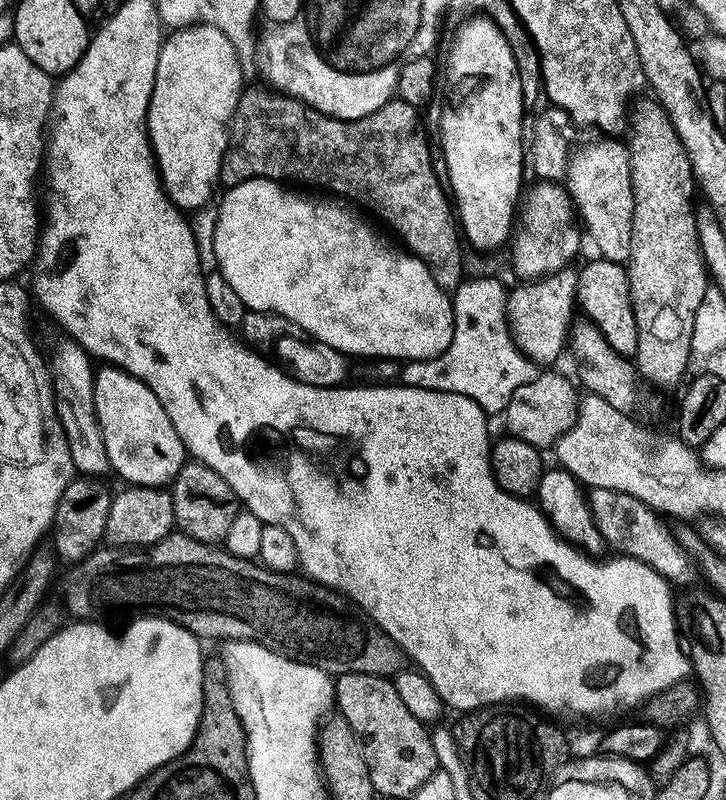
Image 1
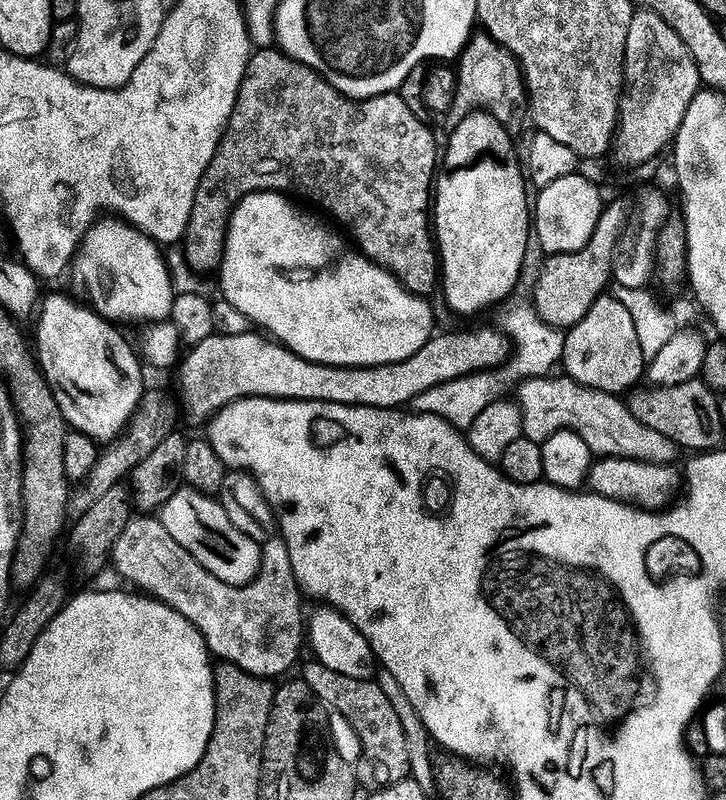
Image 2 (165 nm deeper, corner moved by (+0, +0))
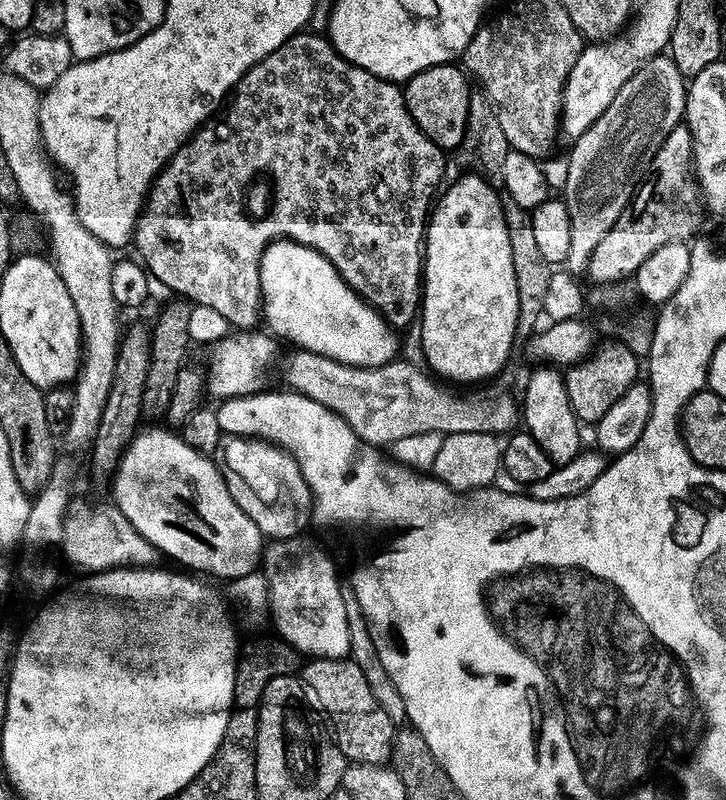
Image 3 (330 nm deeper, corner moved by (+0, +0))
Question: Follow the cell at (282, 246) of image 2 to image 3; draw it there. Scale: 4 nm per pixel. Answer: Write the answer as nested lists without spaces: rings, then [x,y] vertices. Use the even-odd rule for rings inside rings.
[[[273,240],[272,243],[269,244],[267,250],[262,254],[262,258],[260,259],[260,299],[262,301],[263,323],[265,325],[268,323],[269,326],[267,325],[267,327],[271,329],[281,341],[283,341],[282,339],[289,340],[290,343],[296,344],[292,346],[295,346],[297,349],[313,352],[314,354],[325,356],[331,360],[337,360],[343,364],[353,364],[356,368],[377,368],[383,364],[389,364],[391,360],[397,359],[399,352],[396,351],[400,348],[399,342],[396,341],[396,336],[398,336],[397,329],[393,328],[363,296],[357,296],[356,291],[341,278],[340,271],[337,270],[322,253],[313,248],[307,248],[306,245],[299,244],[296,240]]]

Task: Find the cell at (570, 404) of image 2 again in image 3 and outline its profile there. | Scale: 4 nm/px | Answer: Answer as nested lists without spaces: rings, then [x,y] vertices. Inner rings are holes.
[[[296,350],[293,353],[293,356],[284,364],[284,380],[288,383],[285,385],[304,400],[325,404],[330,411],[339,413],[349,426],[356,429],[357,437],[362,438],[363,443],[368,446],[381,446],[380,444],[392,446],[402,438],[422,434],[424,431],[436,431],[443,434],[478,431],[502,436],[513,431],[520,418],[517,399],[515,402],[510,395],[502,392],[480,393],[472,392],[476,390],[453,390],[447,383],[441,382],[435,375],[425,371],[419,363],[418,365],[411,364],[403,358],[391,360],[389,364],[383,364],[377,368],[356,368],[353,364],[343,364],[313,352]]]

